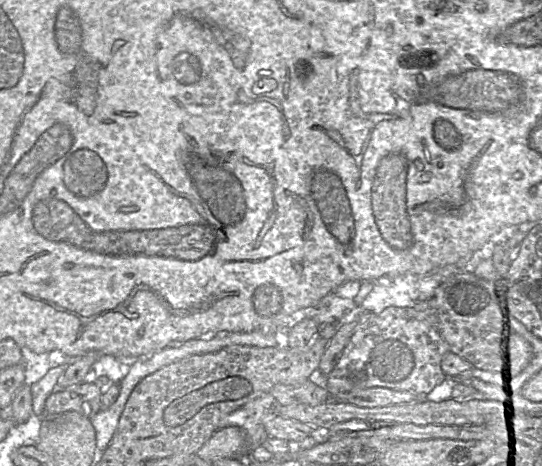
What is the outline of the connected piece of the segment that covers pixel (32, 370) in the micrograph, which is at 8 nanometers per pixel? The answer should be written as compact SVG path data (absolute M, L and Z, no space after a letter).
M21 348L21 351L21 365L23 365L25 373L24 385L29 386L43 378L50 369L65 363L69 365L69 359L72 359L60 350L42 354L36 354L27 348Z

